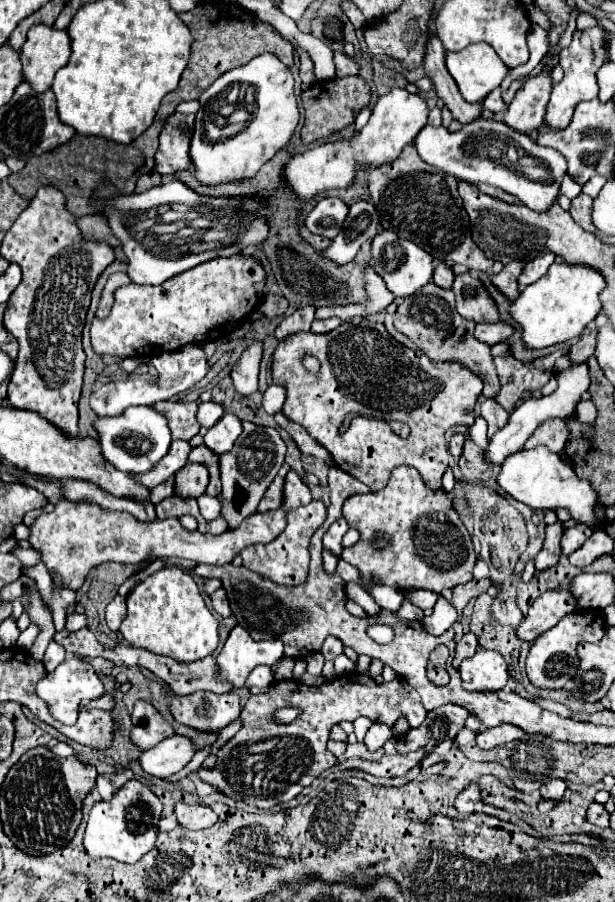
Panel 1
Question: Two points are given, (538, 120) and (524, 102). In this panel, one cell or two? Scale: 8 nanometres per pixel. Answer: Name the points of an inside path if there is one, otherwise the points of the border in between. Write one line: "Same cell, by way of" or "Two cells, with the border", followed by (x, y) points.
Same cell, by way of (531, 122)

